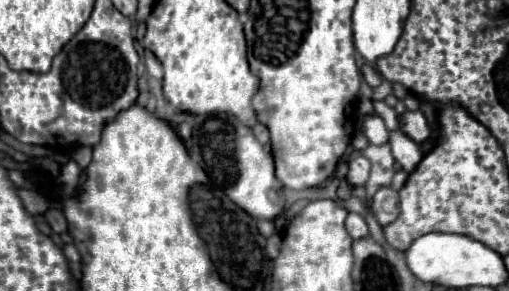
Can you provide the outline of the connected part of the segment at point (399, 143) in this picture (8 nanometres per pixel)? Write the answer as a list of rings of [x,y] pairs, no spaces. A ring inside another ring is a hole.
[[[400,131],[390,133],[390,147],[392,147],[392,155],[398,163],[400,169],[404,169],[406,173],[412,173],[418,163],[422,161],[422,149],[418,143],[414,143],[410,137],[406,137]]]

